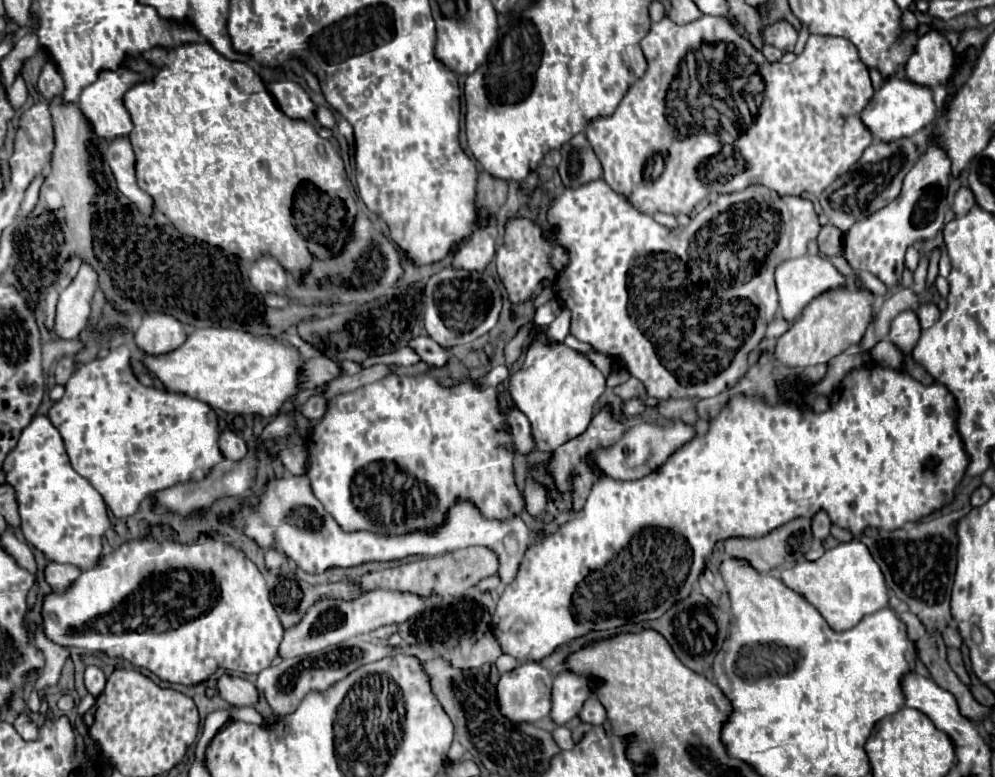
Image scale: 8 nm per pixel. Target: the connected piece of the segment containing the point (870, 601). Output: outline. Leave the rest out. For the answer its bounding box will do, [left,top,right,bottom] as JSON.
[782,540,888,632]

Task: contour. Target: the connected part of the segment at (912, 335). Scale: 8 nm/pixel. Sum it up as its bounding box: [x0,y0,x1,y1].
[888,312,920,352]

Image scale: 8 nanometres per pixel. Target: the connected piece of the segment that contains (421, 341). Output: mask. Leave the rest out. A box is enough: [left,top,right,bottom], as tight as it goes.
[410,336,450,368]

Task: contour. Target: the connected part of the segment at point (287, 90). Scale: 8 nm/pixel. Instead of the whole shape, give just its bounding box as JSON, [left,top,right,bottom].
[268,80,318,124]

